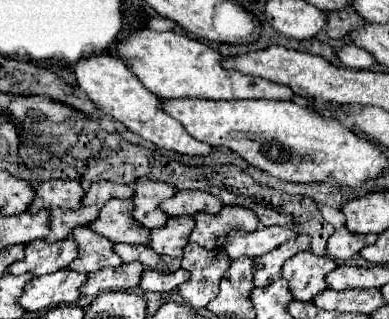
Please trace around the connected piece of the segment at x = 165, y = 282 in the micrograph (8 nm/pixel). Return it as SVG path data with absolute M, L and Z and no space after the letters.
M182 268L172 274L160 274L158 270L144 270L140 288L150 290L150 292L170 292L170 290L178 288L182 282L186 282L188 278L190 278L190 272L186 272Z

